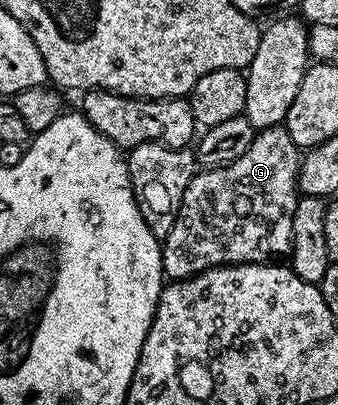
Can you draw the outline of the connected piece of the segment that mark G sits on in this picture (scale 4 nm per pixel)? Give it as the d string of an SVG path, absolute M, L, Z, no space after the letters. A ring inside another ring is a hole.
M279 124L259 130L250 147L234 163L197 171L182 195L178 219L174 219L170 235L162 241L160 254L165 278L181 281L219 265L254 265L287 258L292 252L301 156L302 150L290 139L283 124Z

